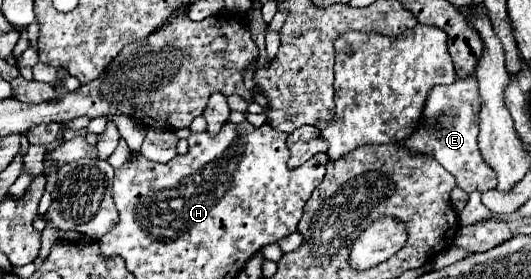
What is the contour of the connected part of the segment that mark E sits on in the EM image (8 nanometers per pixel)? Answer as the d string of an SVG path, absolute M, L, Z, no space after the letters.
M475 77L457 79L451 85L437 85L429 91L423 115L415 131L401 141L403 149L409 149L413 155L431 155L437 159L455 179L457 187L467 193L473 191L489 191L497 183L495 173L489 165L485 165L479 147L477 147L477 133L479 133L479 89Z

